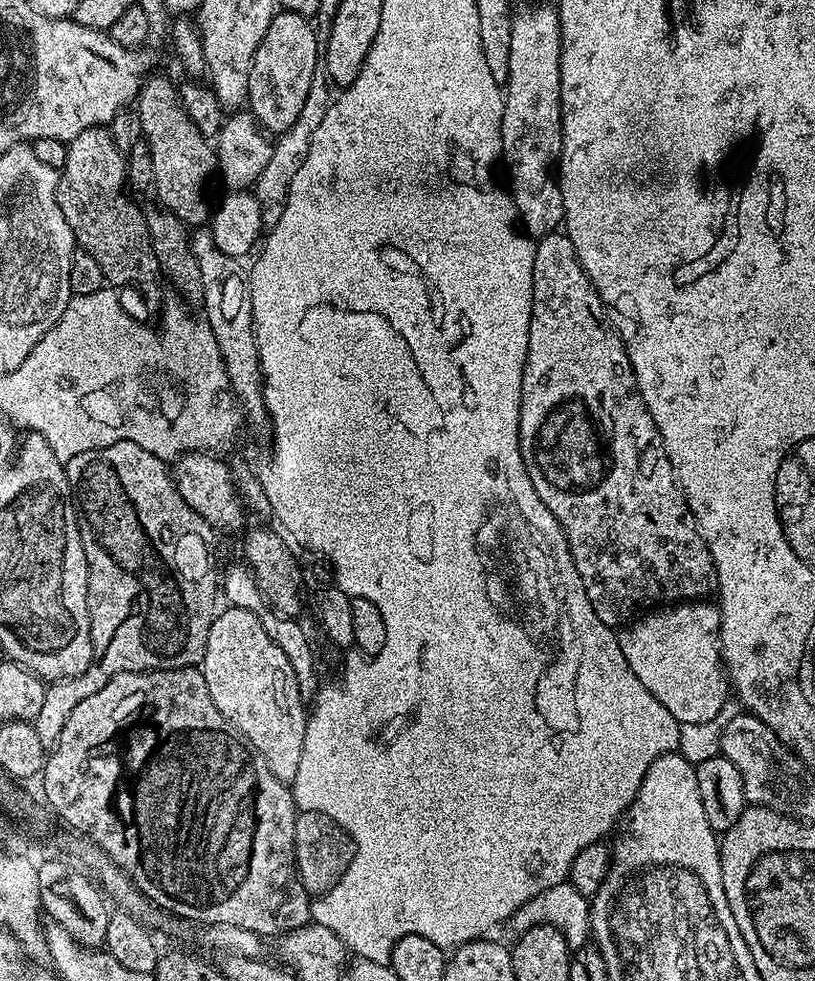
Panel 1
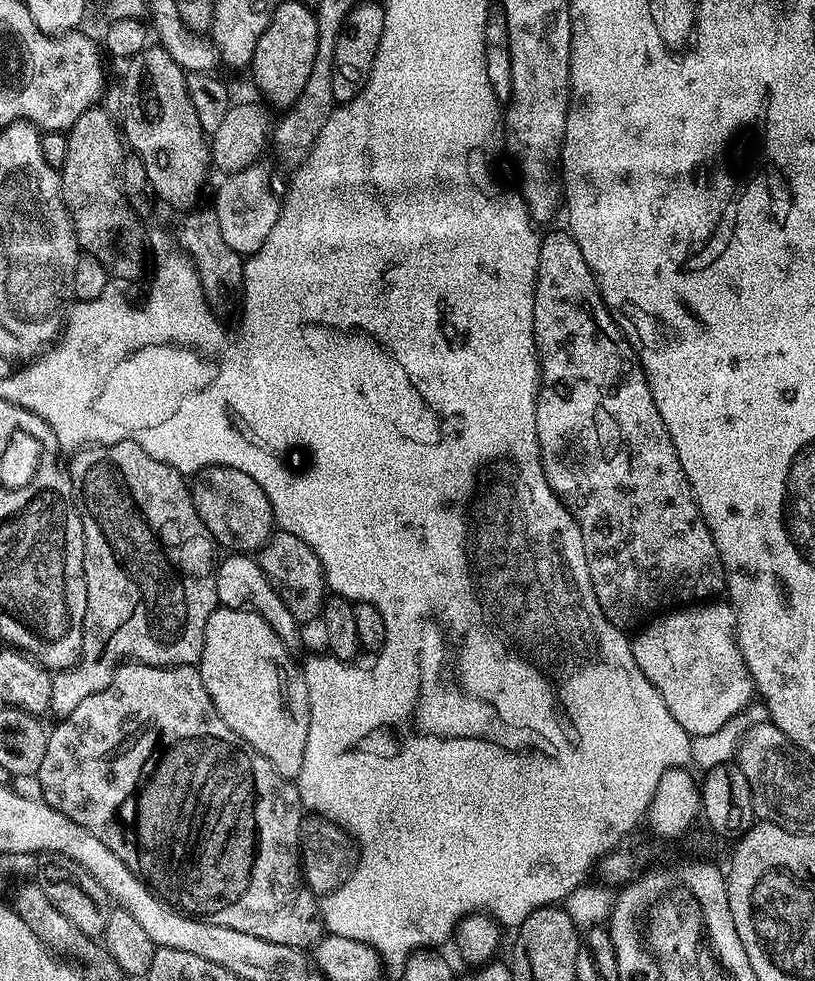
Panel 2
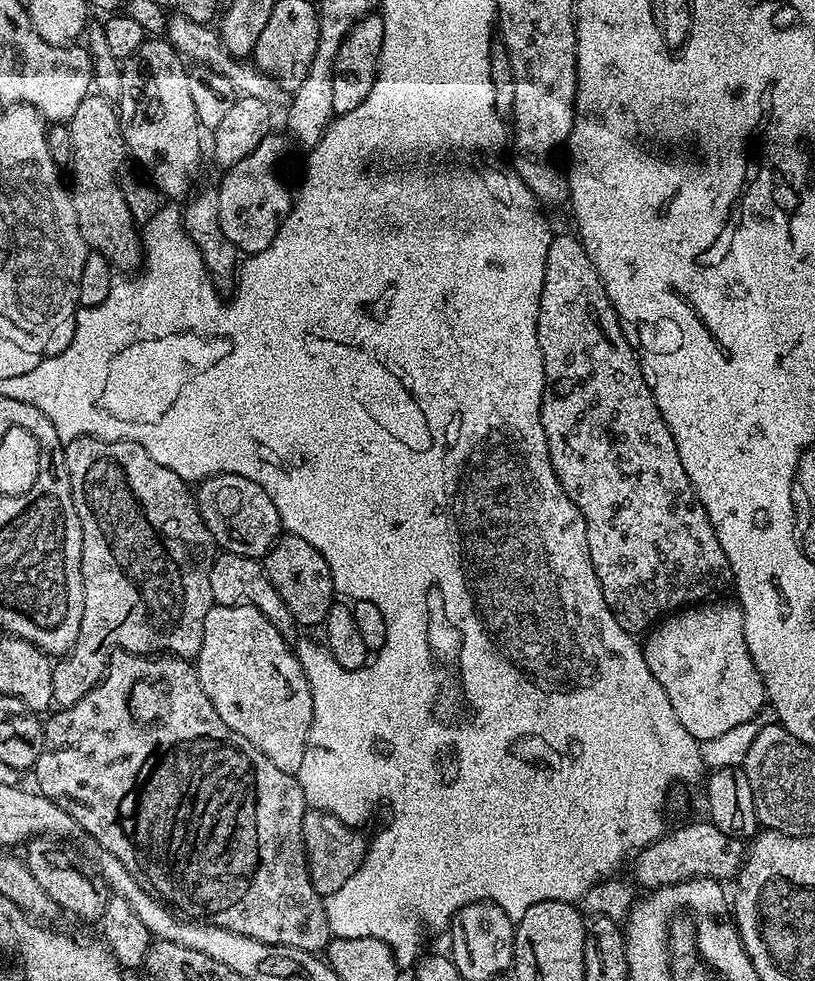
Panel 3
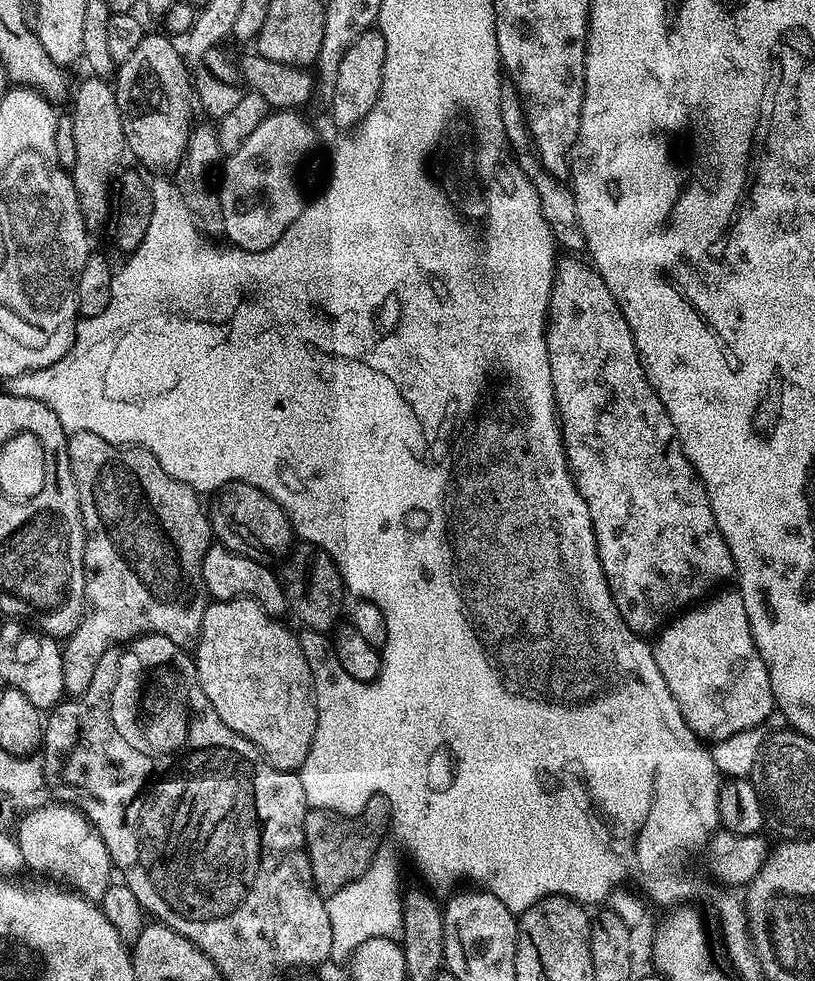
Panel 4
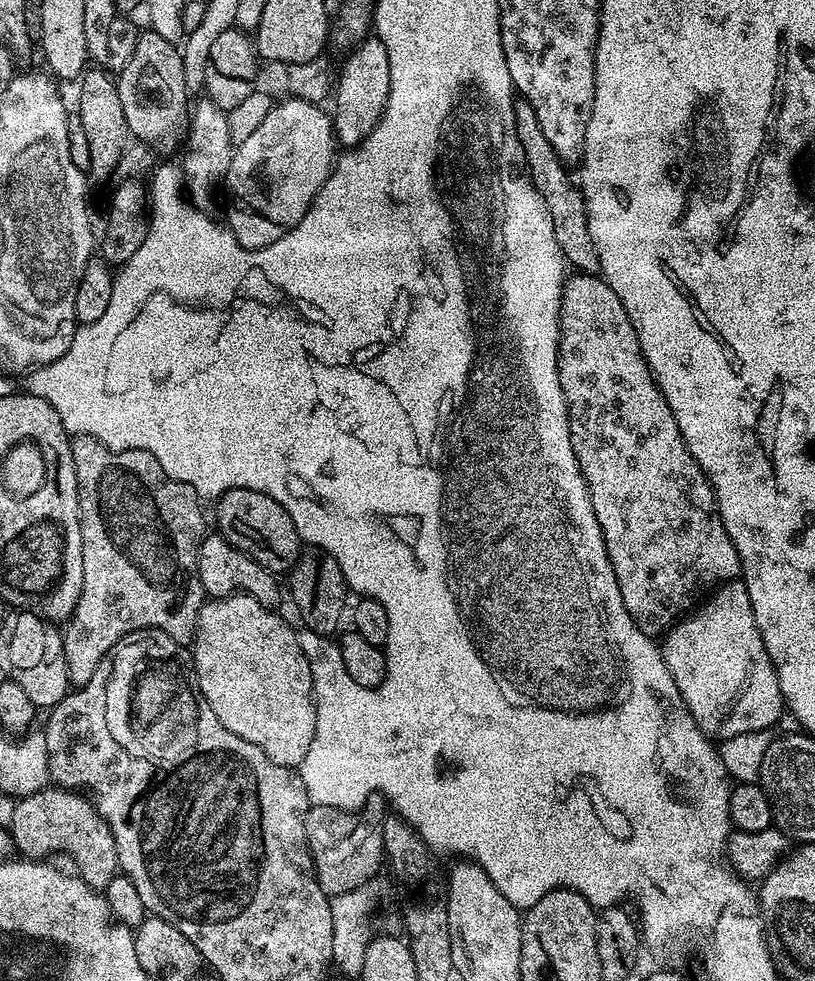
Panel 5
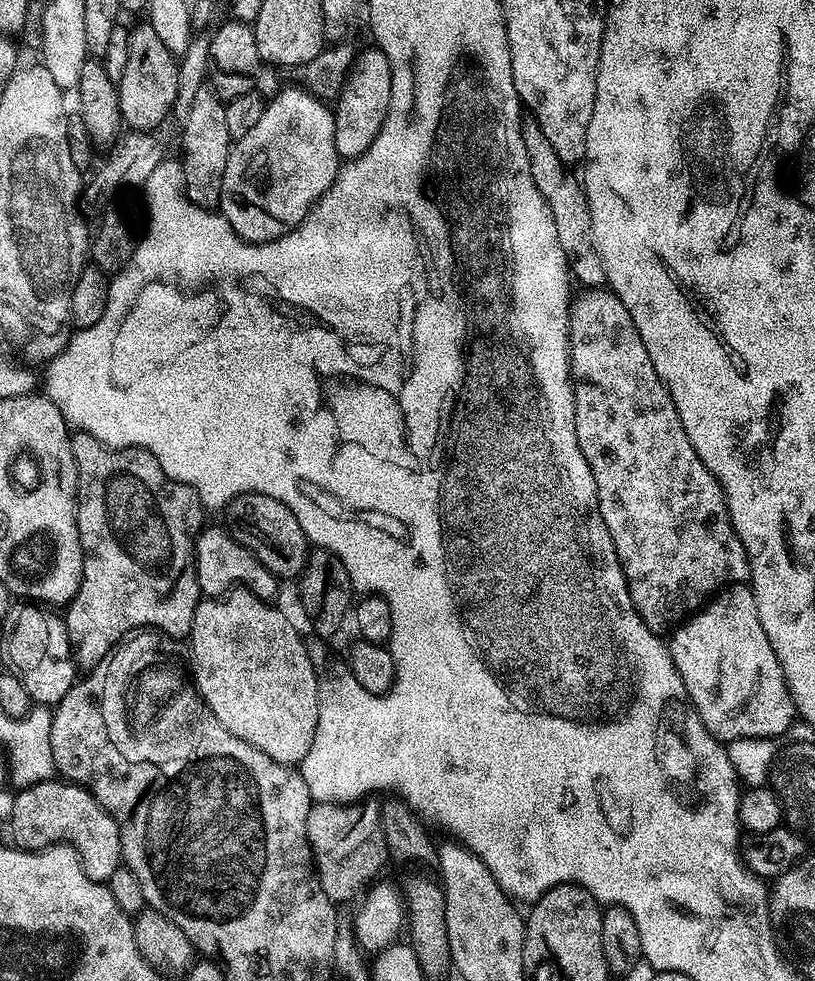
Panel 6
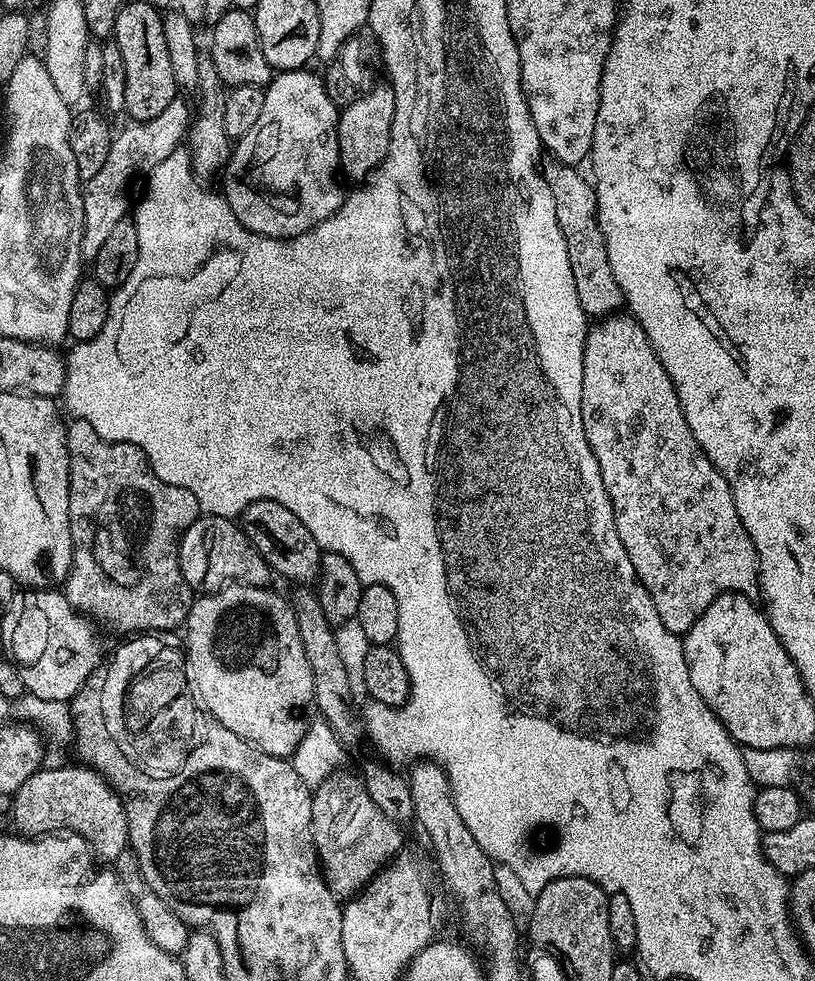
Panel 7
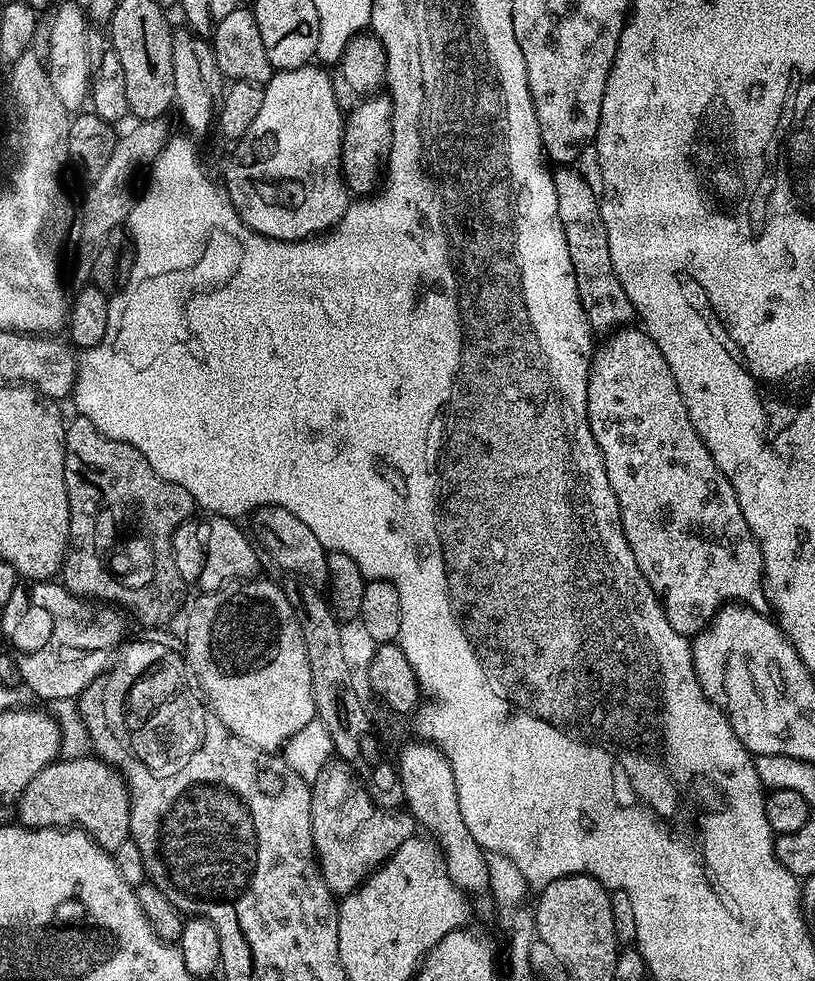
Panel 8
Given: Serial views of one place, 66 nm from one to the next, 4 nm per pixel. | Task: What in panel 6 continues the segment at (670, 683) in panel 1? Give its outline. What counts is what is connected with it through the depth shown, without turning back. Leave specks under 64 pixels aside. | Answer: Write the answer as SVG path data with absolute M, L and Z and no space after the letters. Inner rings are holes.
M747 583L721 588L671 633L670 647L674 666L678 674L682 674L682 682L686 686L687 701L696 709L706 730L710 730L715 740L729 742L736 739L780 738L791 726L792 719L797 719L796 703L792 700L774 646L770 646L770 638L766 638L762 622L758 622L758 606Z

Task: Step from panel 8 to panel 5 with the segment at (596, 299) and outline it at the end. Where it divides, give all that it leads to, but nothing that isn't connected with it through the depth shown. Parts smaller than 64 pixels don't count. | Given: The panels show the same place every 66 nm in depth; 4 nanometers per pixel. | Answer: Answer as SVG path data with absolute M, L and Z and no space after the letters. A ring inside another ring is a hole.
M517 99L514 104L516 113L516 134L524 151L524 162L528 169L528 177L534 182L538 194L542 194L542 202L546 202L546 210L550 210L550 222L554 222L554 238L558 238L558 246L562 250L565 261L572 264L577 273L596 274L600 271L598 250L594 250L594 238L590 238L586 204L577 181L568 177L563 163L554 154L550 142L542 134L541 127L534 115L534 108L528 100Z

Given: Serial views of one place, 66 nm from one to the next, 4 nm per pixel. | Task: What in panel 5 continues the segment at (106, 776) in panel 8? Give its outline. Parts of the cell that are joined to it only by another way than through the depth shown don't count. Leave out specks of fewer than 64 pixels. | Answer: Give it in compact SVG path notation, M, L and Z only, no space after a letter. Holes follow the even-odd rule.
M49 786L15 801L10 831L16 852L29 860L52 858L55 852L65 852L73 860L75 871L89 888L102 890L118 875L116 847L108 823L94 810L85 796L66 788Z

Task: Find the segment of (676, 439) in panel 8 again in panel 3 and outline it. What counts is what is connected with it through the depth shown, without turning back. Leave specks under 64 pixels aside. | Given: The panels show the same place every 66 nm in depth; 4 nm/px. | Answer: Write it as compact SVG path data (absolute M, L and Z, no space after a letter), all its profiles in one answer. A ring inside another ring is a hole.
M553 235L550 246L546 250L546 270L542 282L542 294L538 306L538 346L542 346L542 362L544 363L544 401L540 417L542 430L546 430L546 446L550 454L550 462L554 466L554 474L562 486L562 490L578 506L582 518L586 522L586 542L590 546L590 562L594 566L594 574L598 578L598 586L602 586L602 598L606 598L606 606L610 606L610 614L622 626L622 630L633 634L644 634L653 627L665 614L683 610L689 606L699 605L707 601L715 592L732 584L732 567L718 543L718 534L714 534L714 526L710 526L710 518L696 497L690 478L686 478L686 470L682 470L682 458L678 458L678 446L674 446L674 434L666 426L662 414L658 410L658 402L654 402L654 394L650 386L646 386L646 378L640 369L640 358L635 348L626 338L620 325L618 314L594 270L594 262L586 254L575 235Z

